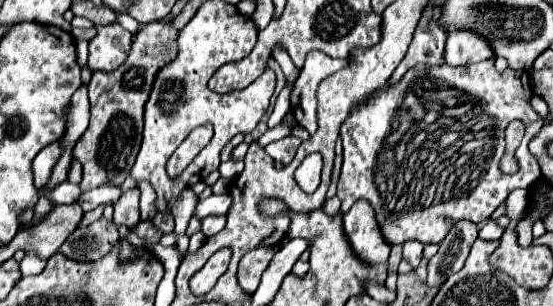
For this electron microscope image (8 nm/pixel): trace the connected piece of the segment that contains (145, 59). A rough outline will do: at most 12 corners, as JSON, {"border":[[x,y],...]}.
{"border":[[152,22],[112,72],[92,74],[74,146],[82,192],[120,186],[150,82],[176,28]]}

